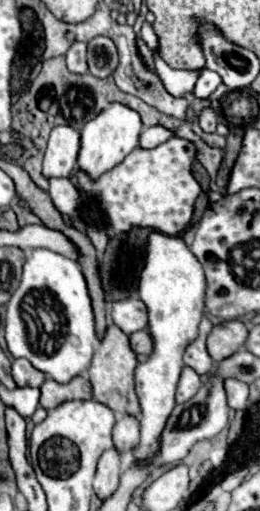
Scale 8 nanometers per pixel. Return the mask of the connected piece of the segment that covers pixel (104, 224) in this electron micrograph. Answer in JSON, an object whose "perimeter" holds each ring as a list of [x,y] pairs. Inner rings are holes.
{"perimeter":[[[172,137],[154,149],[138,145],[122,163],[118,163],[118,167],[112,167],[98,179],[90,179],[86,171],[76,169],[82,191],[90,195],[88,201],[80,205],[84,221],[92,227],[104,229],[108,237],[122,235],[132,227],[150,227],[154,231],[162,231],[164,235],[182,235],[190,225],[194,201],[202,191],[190,173],[196,155],[198,151],[194,143],[182,137]]]}

